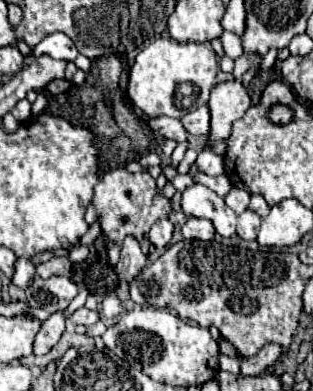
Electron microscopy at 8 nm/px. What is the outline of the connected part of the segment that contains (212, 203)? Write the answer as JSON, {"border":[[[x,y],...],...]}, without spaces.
{"border":[[[193,184],[183,192],[181,208],[187,216],[207,218],[213,222],[221,236],[233,236],[237,226],[237,214],[225,204],[221,196],[203,184]]]}

